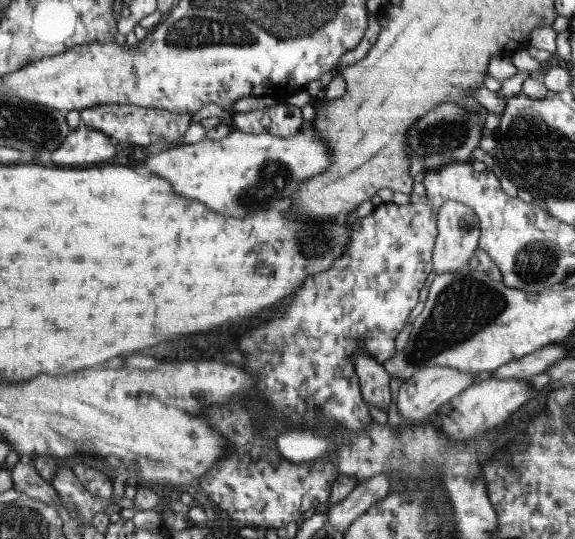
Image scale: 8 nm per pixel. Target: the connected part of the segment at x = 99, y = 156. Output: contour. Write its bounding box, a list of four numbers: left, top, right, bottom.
[50,123,116,167]

